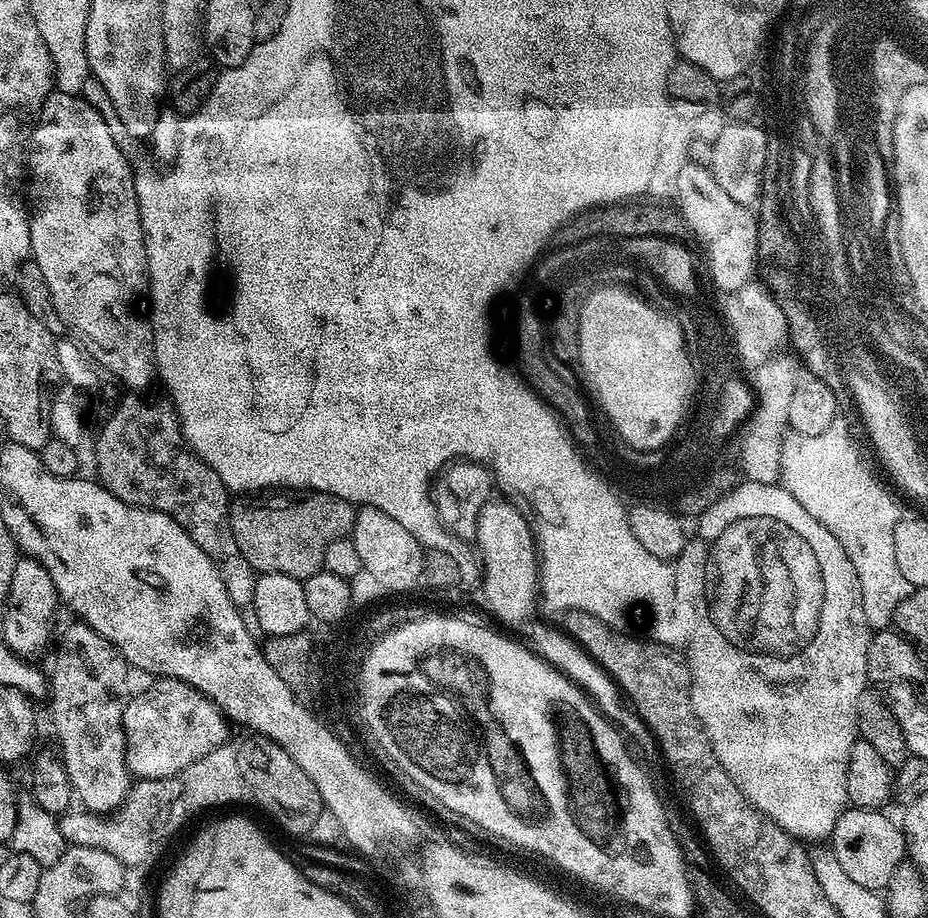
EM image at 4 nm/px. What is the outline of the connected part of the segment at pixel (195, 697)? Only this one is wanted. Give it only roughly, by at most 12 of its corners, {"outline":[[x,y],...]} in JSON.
{"outline":[[155,681],[124,715],[128,770],[179,777],[229,738],[209,696]]}

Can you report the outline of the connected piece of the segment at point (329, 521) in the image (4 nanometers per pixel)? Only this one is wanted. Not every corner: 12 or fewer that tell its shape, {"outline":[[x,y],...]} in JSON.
{"outline":[[240,494],[234,542],[257,574],[301,582],[351,533],[349,500]]}

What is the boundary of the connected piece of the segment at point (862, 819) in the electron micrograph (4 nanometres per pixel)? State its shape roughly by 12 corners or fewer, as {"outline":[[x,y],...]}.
{"outline":[[845,807],[830,850],[858,886],[887,889],[906,860],[901,825]]}

